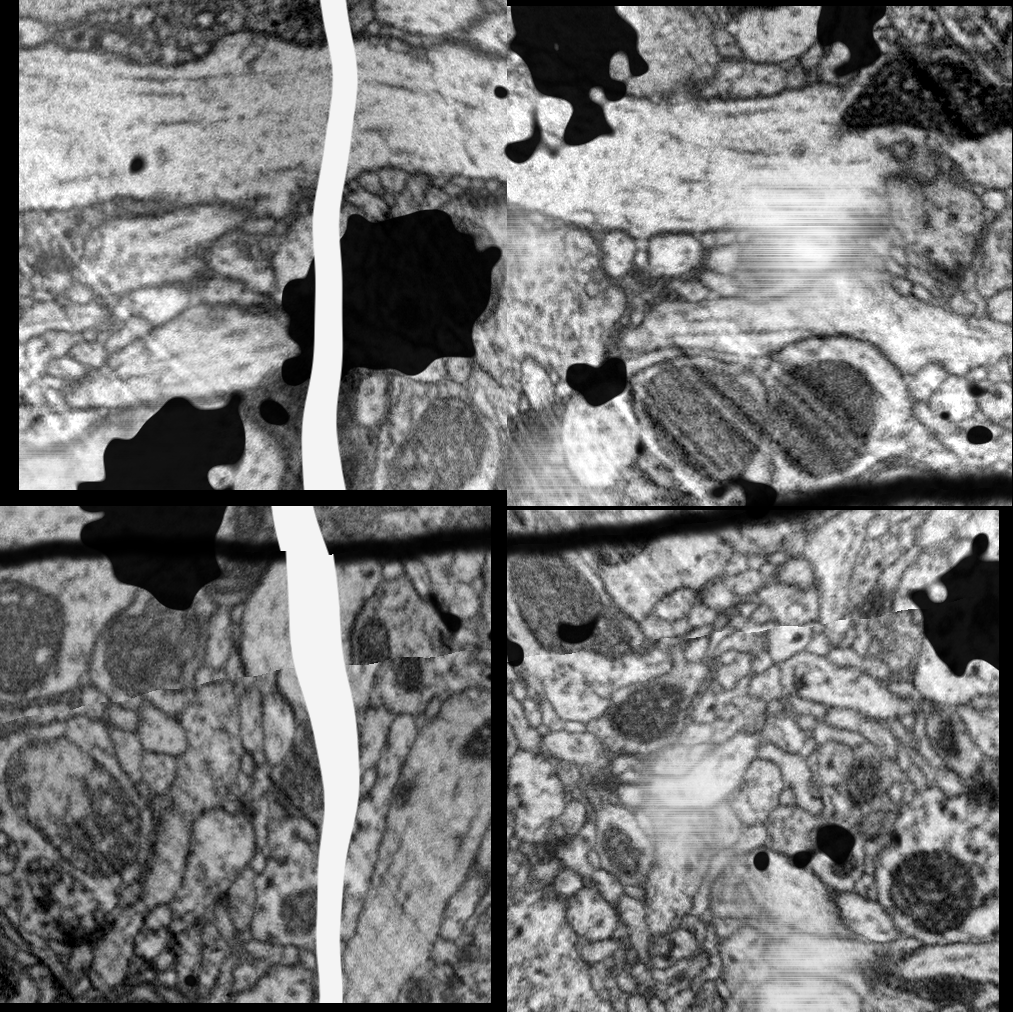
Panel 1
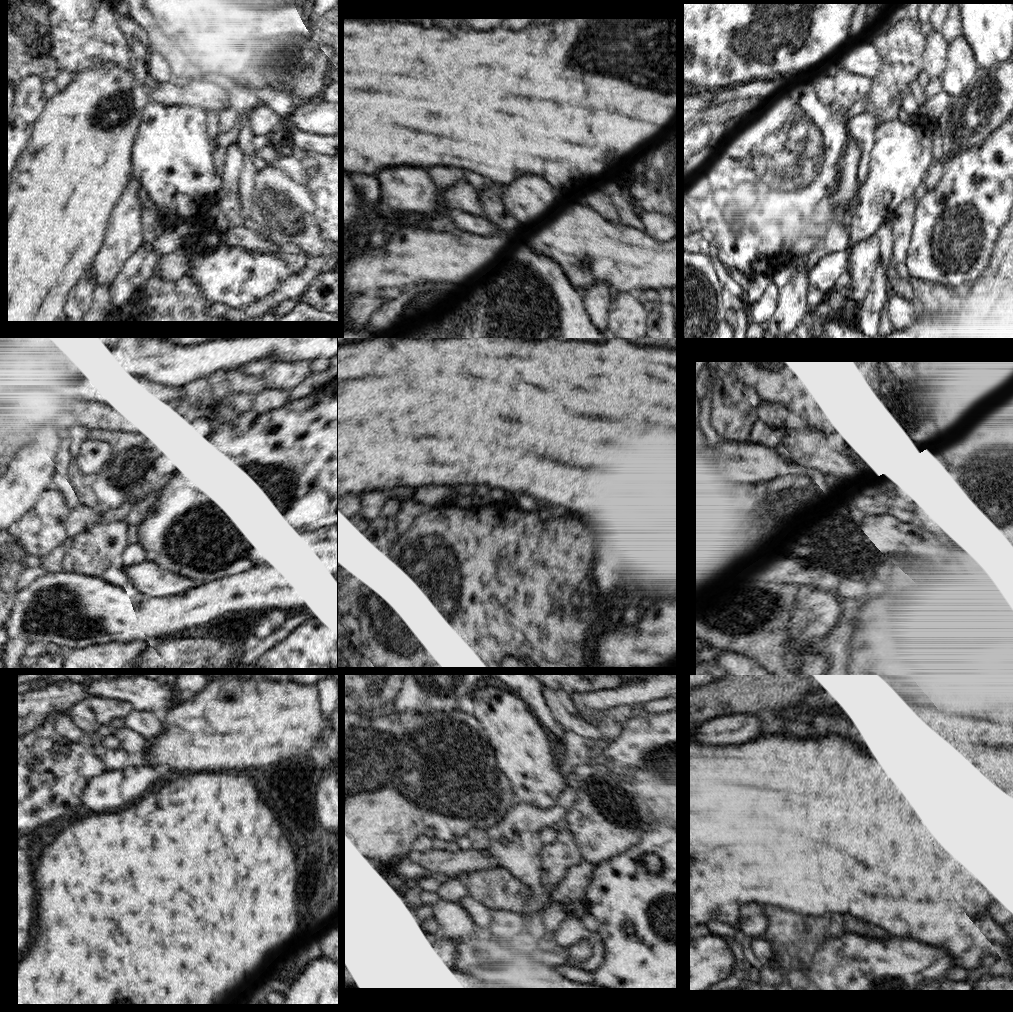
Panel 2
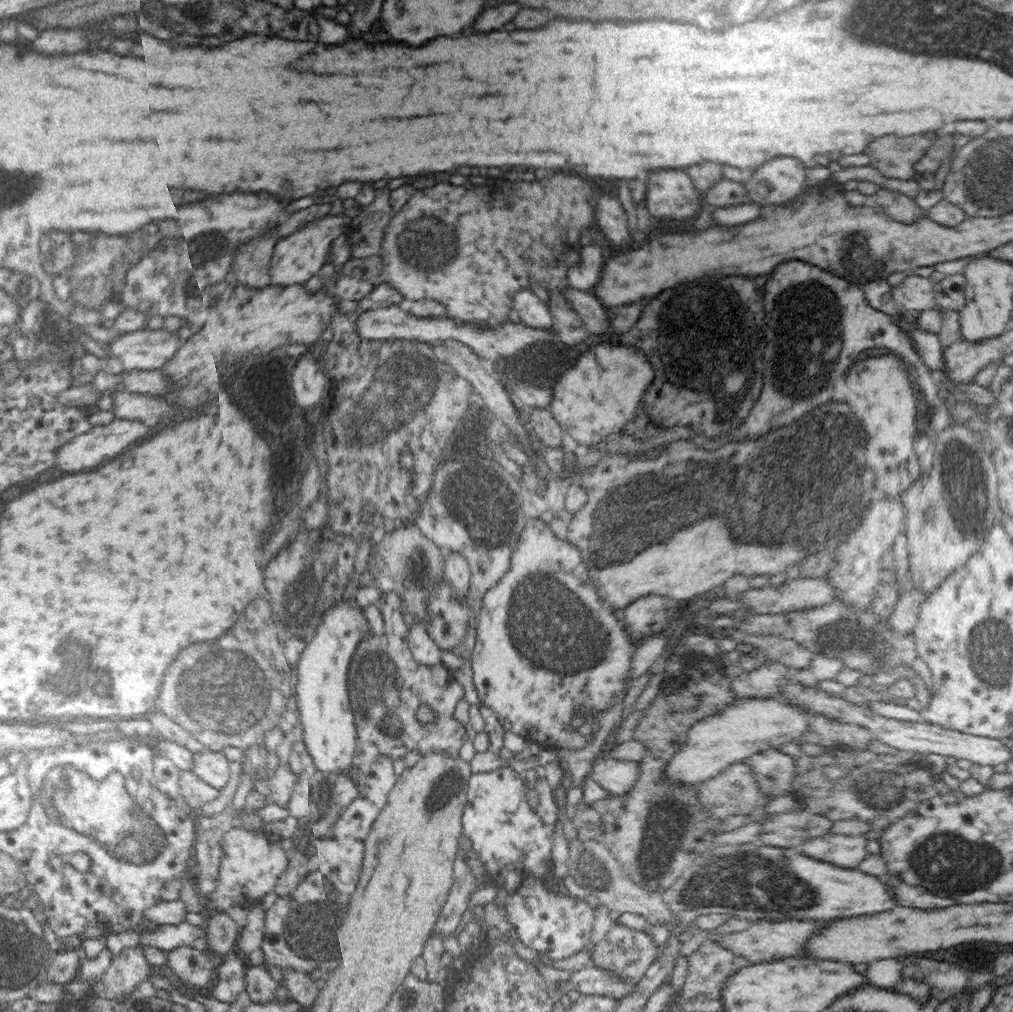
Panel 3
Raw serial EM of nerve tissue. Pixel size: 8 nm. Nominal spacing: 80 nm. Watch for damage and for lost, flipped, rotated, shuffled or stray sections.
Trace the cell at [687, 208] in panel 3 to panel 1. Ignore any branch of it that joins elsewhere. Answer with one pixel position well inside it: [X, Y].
[672, 256]

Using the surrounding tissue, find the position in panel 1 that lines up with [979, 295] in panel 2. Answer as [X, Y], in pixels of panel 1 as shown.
[349, 953]

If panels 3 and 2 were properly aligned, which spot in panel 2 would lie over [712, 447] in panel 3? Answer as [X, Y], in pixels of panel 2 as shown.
[366, 720]

